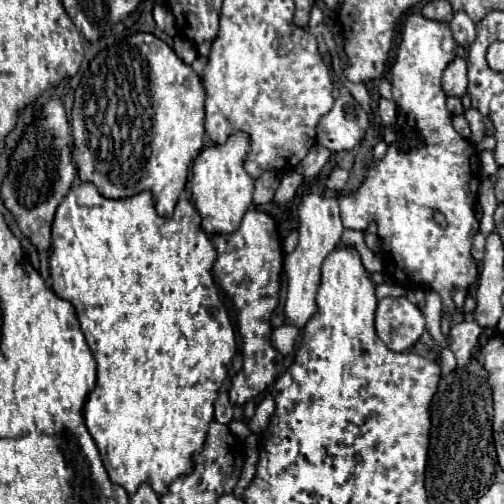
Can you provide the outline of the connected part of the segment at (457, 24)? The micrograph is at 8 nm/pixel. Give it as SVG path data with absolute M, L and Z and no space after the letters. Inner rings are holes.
M454 13L452 21L448 23L450 25L450 31L452 31L452 37L458 45L462 47L468 47L474 37L476 37L476 31L474 31L474 23L472 19L466 15L466 13Z

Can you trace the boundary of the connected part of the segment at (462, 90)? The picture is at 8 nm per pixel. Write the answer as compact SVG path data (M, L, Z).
M456 57L442 75L442 89L448 97L462 97L466 95L468 79L466 79L466 61Z

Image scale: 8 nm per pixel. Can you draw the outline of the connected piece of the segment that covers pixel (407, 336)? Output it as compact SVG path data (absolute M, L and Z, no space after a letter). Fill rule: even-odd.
M384 297L376 309L376 333L394 353L410 349L426 331L426 319L406 297Z

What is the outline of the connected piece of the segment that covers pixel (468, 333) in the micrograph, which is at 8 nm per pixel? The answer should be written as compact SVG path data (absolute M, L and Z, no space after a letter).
M474 319L462 321L450 329L450 349L456 355L458 369L470 361L472 351L476 349L476 343L478 343L478 337L482 335L482 331L484 329Z

